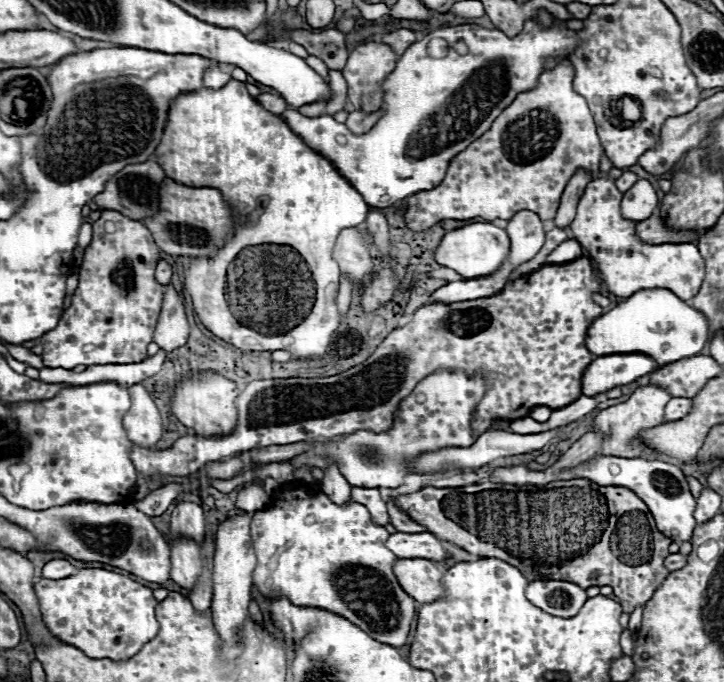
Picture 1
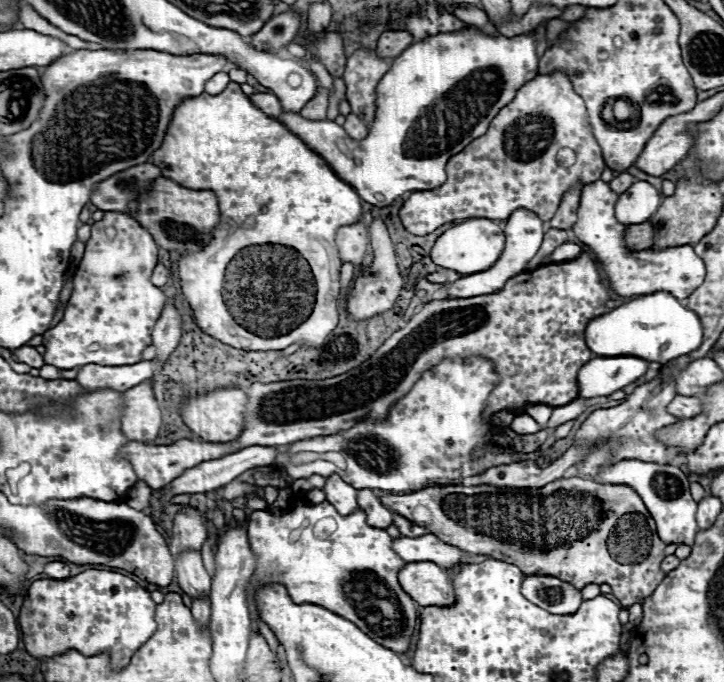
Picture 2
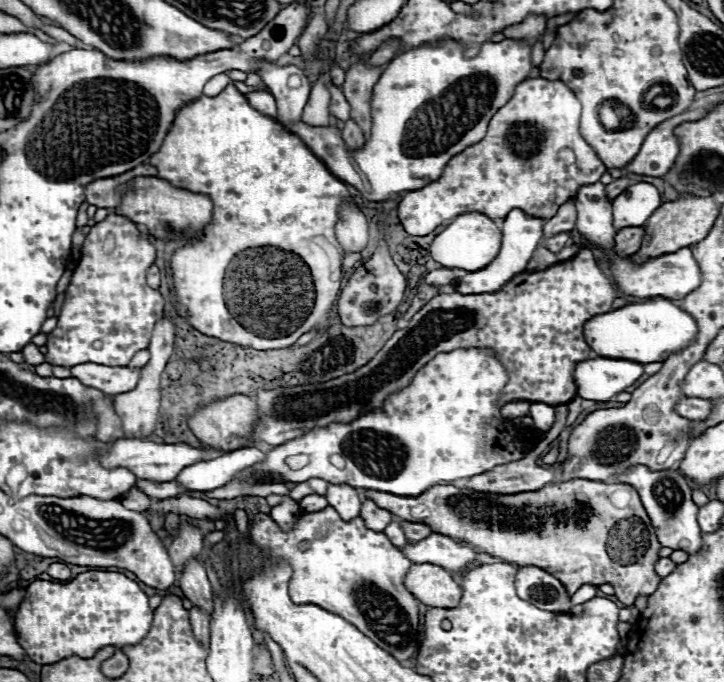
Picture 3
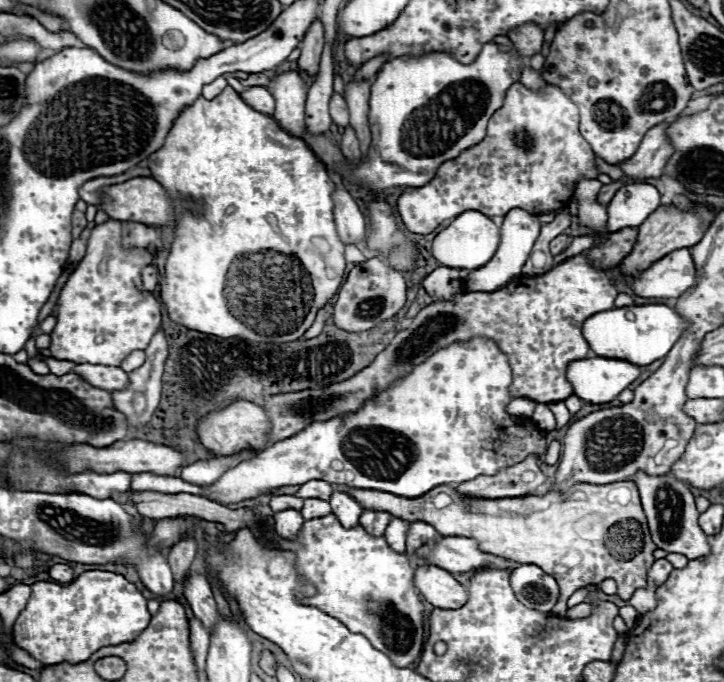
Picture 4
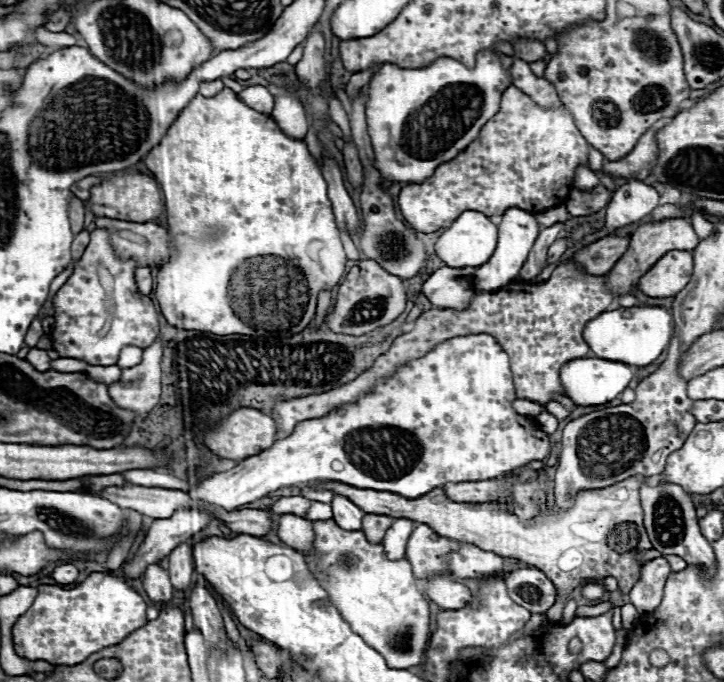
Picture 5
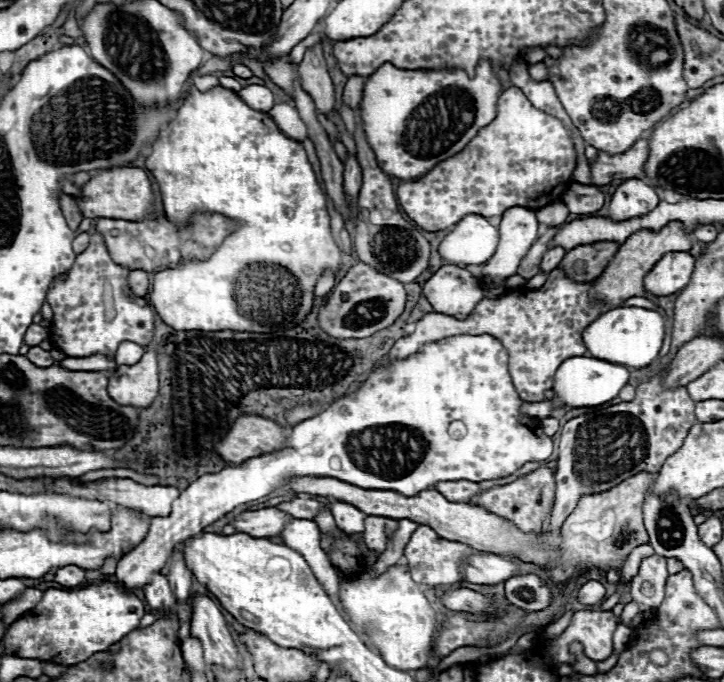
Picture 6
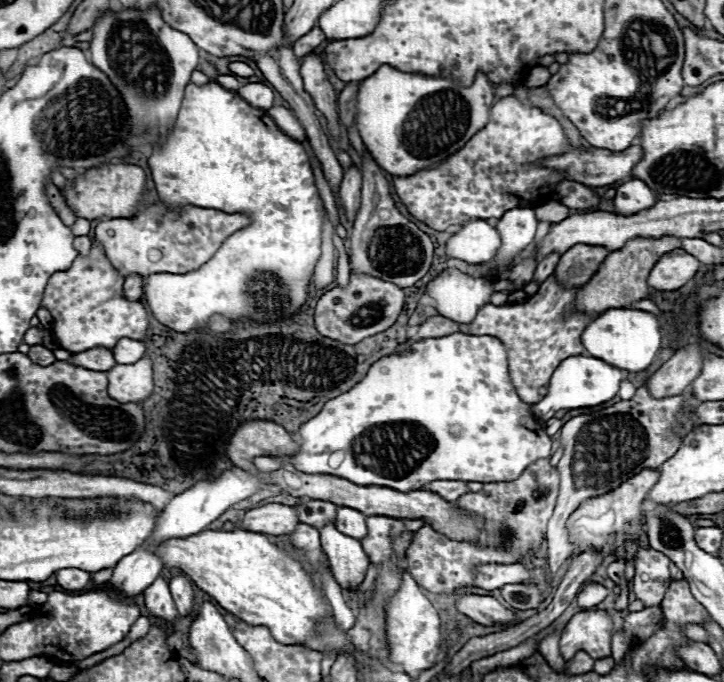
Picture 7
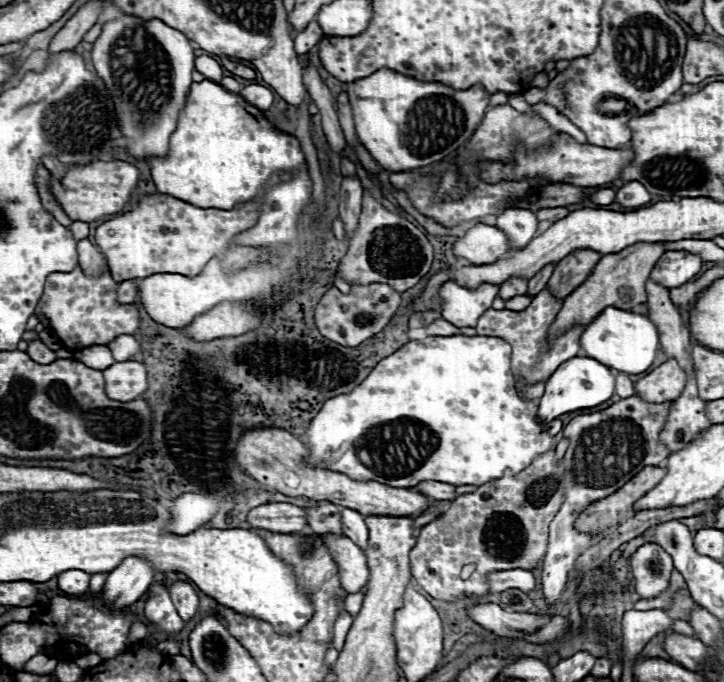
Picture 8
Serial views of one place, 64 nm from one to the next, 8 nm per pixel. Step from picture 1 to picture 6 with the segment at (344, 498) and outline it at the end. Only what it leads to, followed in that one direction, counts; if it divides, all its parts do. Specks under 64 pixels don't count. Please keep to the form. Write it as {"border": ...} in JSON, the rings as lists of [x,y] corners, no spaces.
{"border":[[[332,502],[332,514],[336,520],[336,526],[348,534],[364,532],[364,518],[366,514],[360,512],[356,506],[350,506],[348,502]]]}

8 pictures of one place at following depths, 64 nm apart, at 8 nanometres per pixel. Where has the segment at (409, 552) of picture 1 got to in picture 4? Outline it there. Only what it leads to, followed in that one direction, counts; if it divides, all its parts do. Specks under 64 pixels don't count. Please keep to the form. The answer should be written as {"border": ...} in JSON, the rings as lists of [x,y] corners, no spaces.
{"border":[[[442,536],[438,542],[418,548],[418,558],[424,558],[434,566],[442,566],[452,574],[494,566],[492,554],[480,552],[474,540],[456,536]]]}

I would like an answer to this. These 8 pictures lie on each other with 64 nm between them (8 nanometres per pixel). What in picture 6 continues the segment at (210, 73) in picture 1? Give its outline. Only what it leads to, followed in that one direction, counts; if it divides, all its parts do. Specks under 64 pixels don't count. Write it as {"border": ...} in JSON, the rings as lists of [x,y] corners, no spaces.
{"border":[[[196,76],[194,78],[194,86],[200,90],[200,92],[208,92],[212,88],[216,88],[220,84],[220,80],[216,76]]]}

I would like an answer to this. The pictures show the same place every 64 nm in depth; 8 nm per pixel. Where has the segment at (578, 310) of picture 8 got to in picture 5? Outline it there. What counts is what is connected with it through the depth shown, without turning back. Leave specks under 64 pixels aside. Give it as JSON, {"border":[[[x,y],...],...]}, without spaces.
{"border":[[[664,218],[662,222],[650,220],[650,222],[640,224],[638,230],[632,234],[632,240],[630,240],[626,254],[614,264],[614,268],[606,276],[608,290],[614,296],[632,292],[634,286],[638,284],[638,280],[642,278],[642,274],[646,274],[646,270],[650,270],[652,264],[656,264],[666,252],[670,252],[670,250],[692,250],[692,248],[696,248],[698,242],[700,242],[700,238],[692,228],[690,218]]]}

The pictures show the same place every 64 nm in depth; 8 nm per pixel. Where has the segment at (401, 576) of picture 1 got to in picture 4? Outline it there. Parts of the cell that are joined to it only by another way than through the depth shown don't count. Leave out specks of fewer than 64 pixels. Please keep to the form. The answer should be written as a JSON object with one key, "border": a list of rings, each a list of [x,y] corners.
{"border":[[[422,566],[414,570],[414,586],[420,596],[436,608],[456,610],[466,604],[464,586],[444,568]]]}

